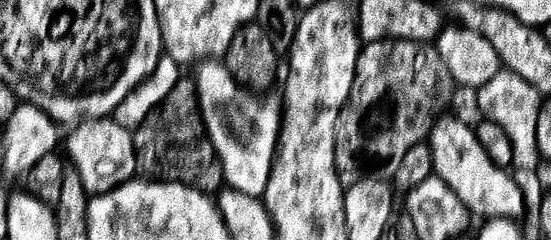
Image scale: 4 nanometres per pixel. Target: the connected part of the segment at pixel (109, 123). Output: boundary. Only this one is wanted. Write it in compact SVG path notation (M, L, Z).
M112 118L96 119L72 128L69 135L68 162L77 171L90 196L105 195L121 187L138 174L137 154L133 144L133 132L114 122Z

